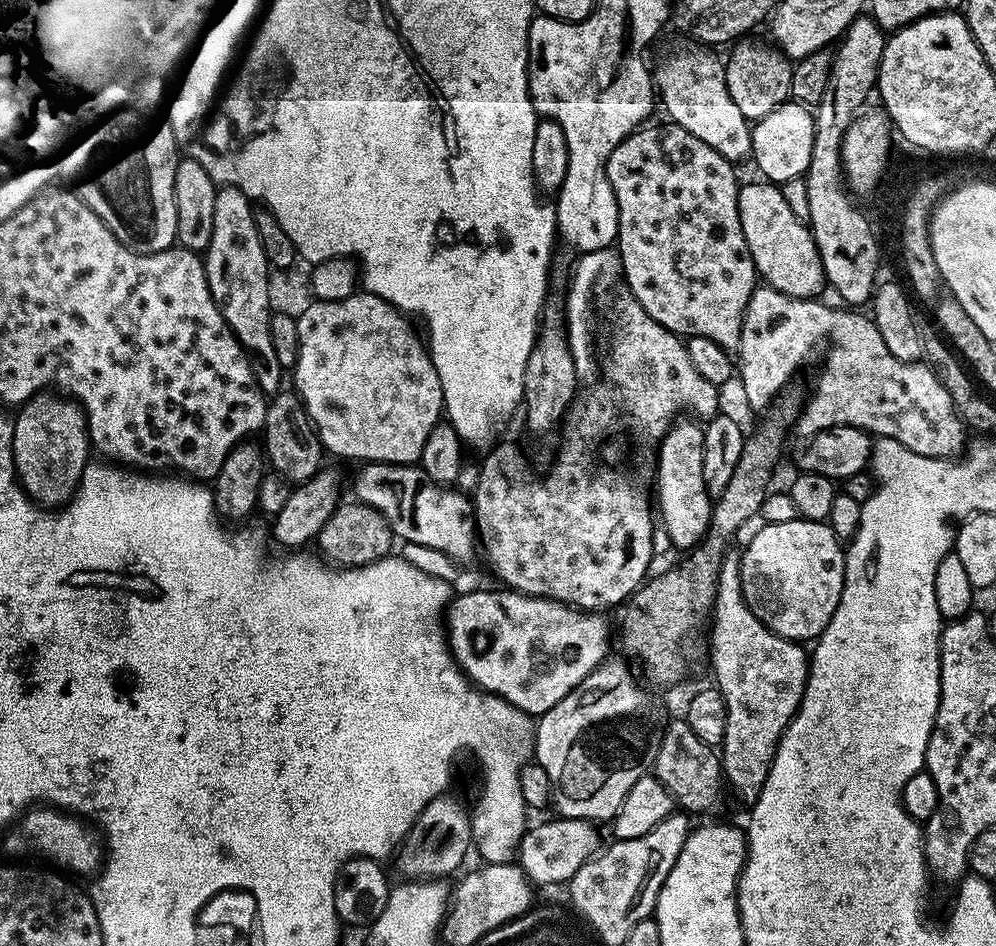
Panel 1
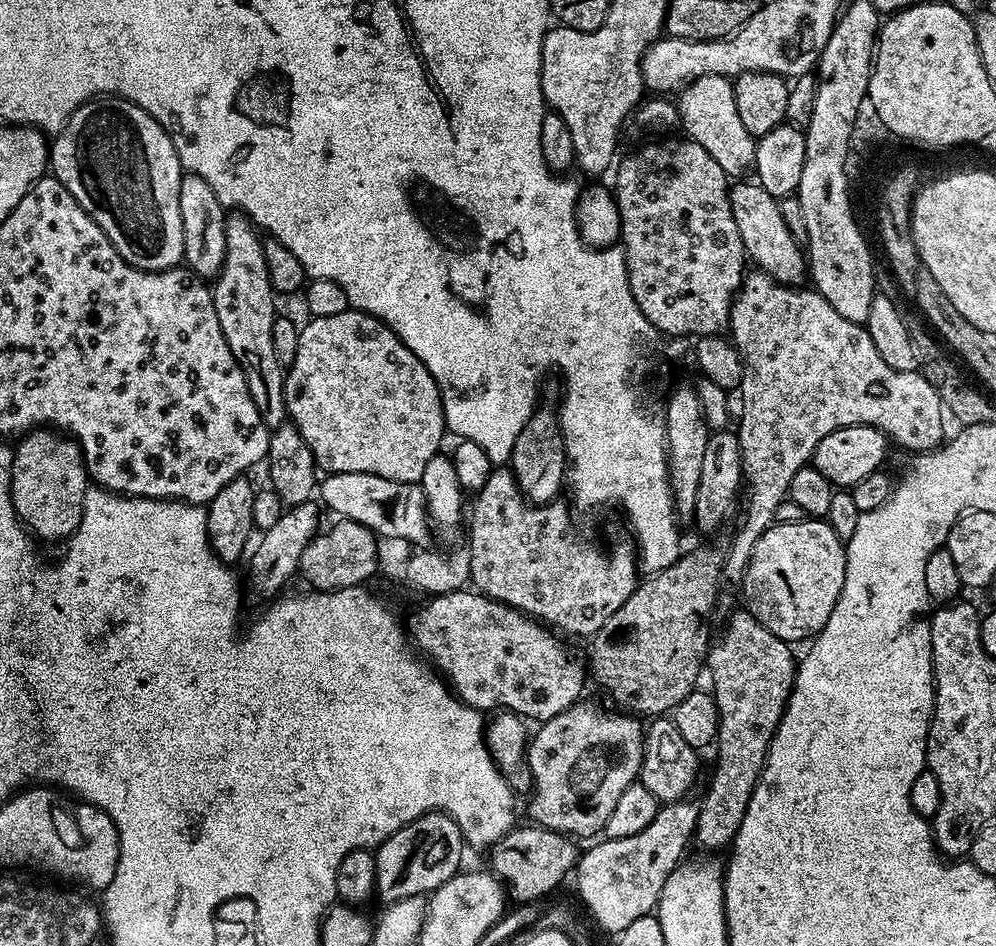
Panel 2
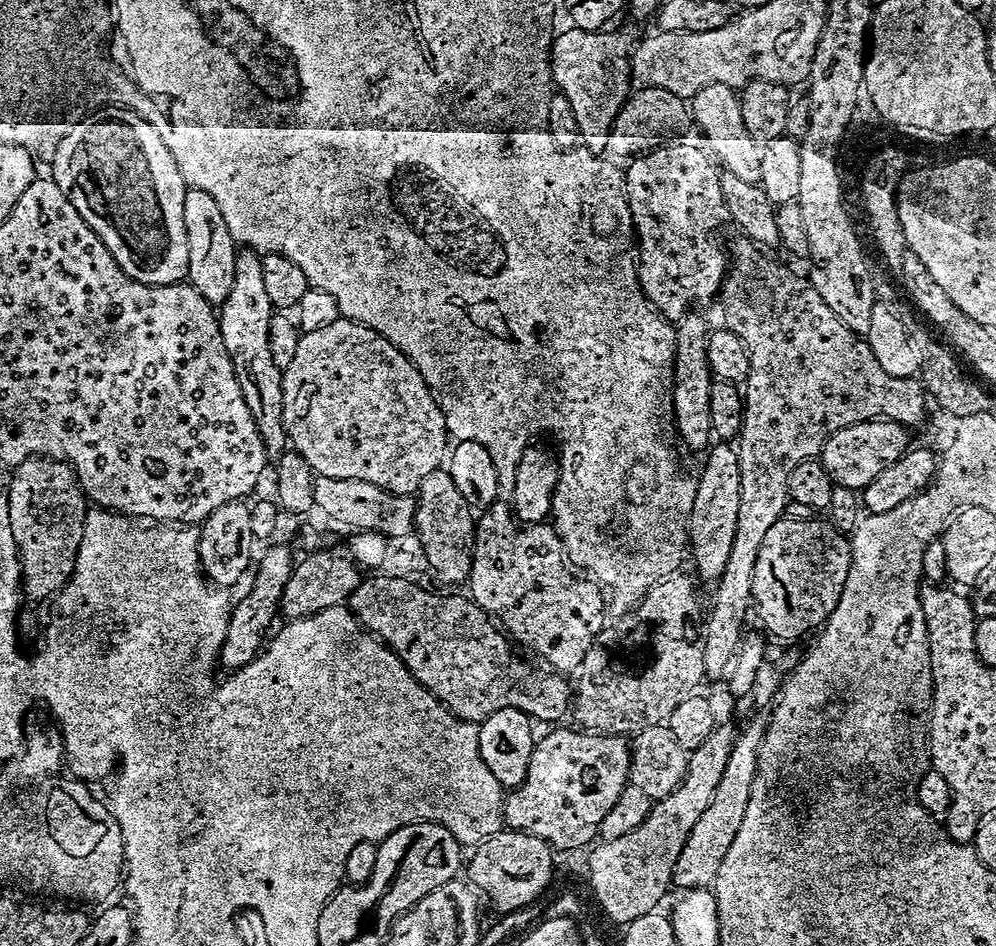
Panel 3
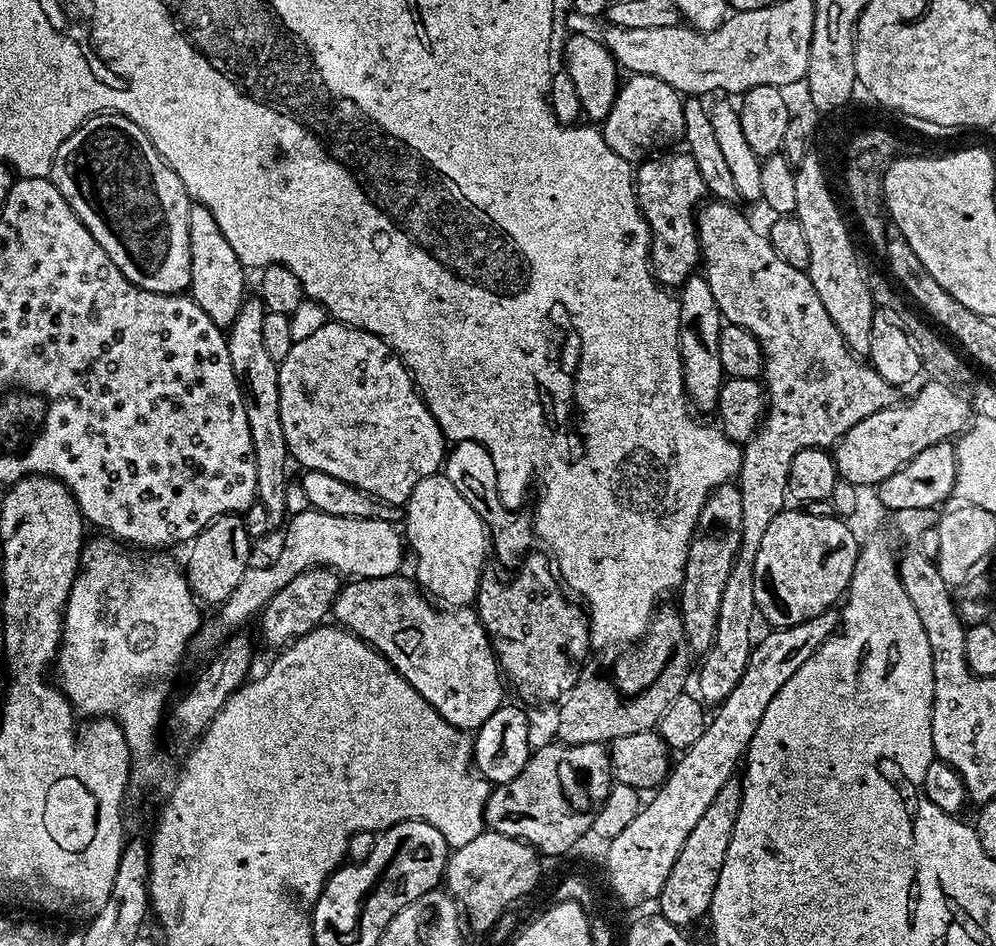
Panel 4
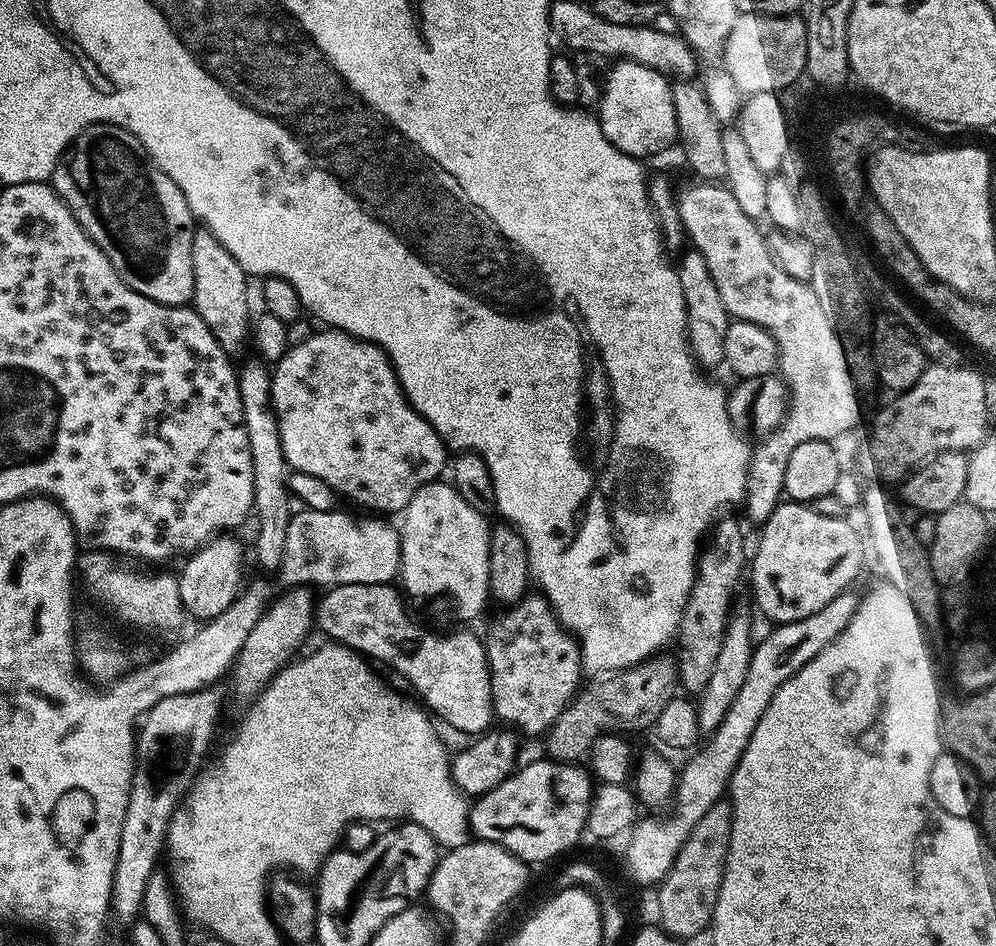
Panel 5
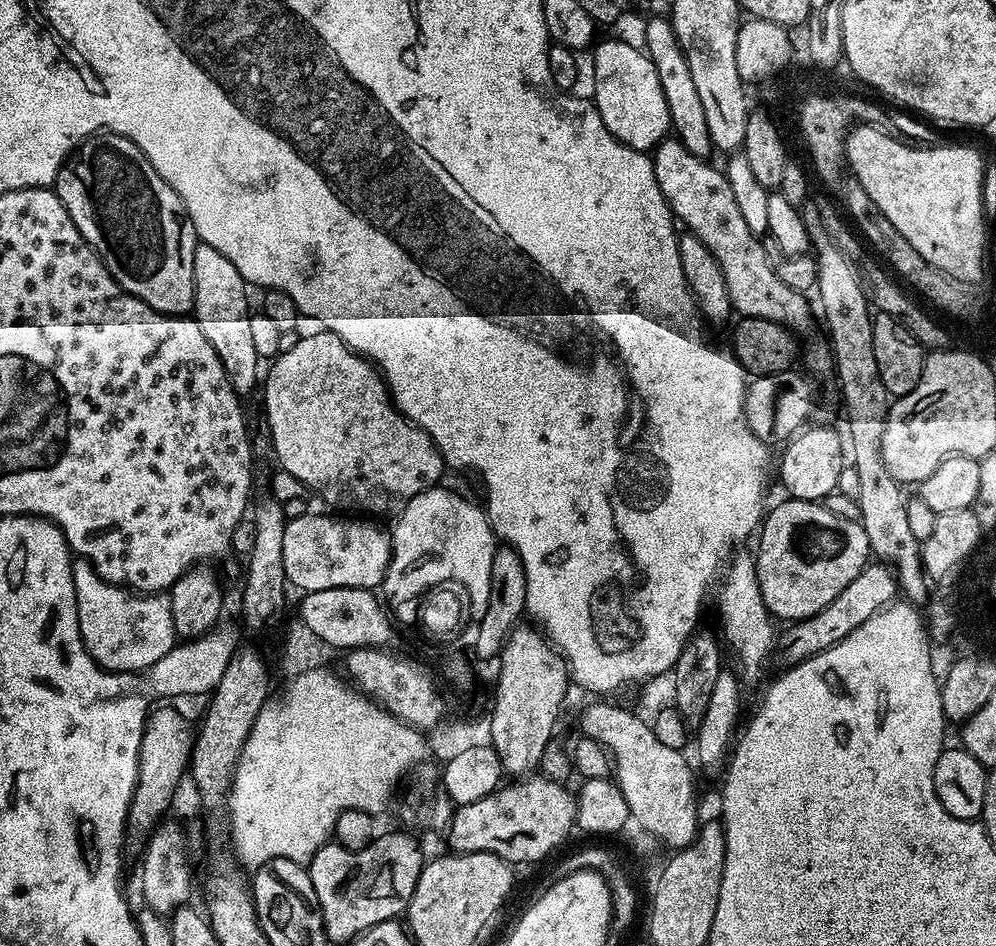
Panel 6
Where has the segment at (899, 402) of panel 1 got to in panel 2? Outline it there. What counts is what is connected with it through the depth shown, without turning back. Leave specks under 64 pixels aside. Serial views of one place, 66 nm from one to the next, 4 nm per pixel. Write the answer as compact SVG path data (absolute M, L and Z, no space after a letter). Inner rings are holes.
M749 271L745 275L740 289L737 290L735 298L732 299L732 309L728 315L730 339L740 352L740 361L744 363L738 389L738 395L740 395L740 428L738 427L738 435L740 437L740 470L743 483L746 485L746 492L747 488L749 492L748 501L744 504L744 521L741 522L736 537L734 535L731 537L728 556L724 559L723 579L725 581L736 580L736 582L743 581L750 562L750 554L754 550L758 538L762 538L764 531L772 527L776 519L778 506L787 497L788 487L794 478L794 474L798 474L798 470L805 468L811 461L818 442L822 442L822 438L826 438L826 434L846 426L865 424L883 432L893 445L901 444L902 447L909 448L909 453L923 454L940 447L945 439L944 420L946 421L946 409L941 404L934 386L930 386L930 382L924 376L923 371L907 372L906 370L894 370L894 366L886 366L882 354L878 354L878 346L874 346L874 338L870 338L868 329L864 324L855 324L846 318L842 318L842 314L838 314L838 310L834 310L834 306L830 306L830 302L826 302L826 298L822 298L822 294L811 287L808 287L808 289L804 288L805 286L782 284L764 271L753 271Z

